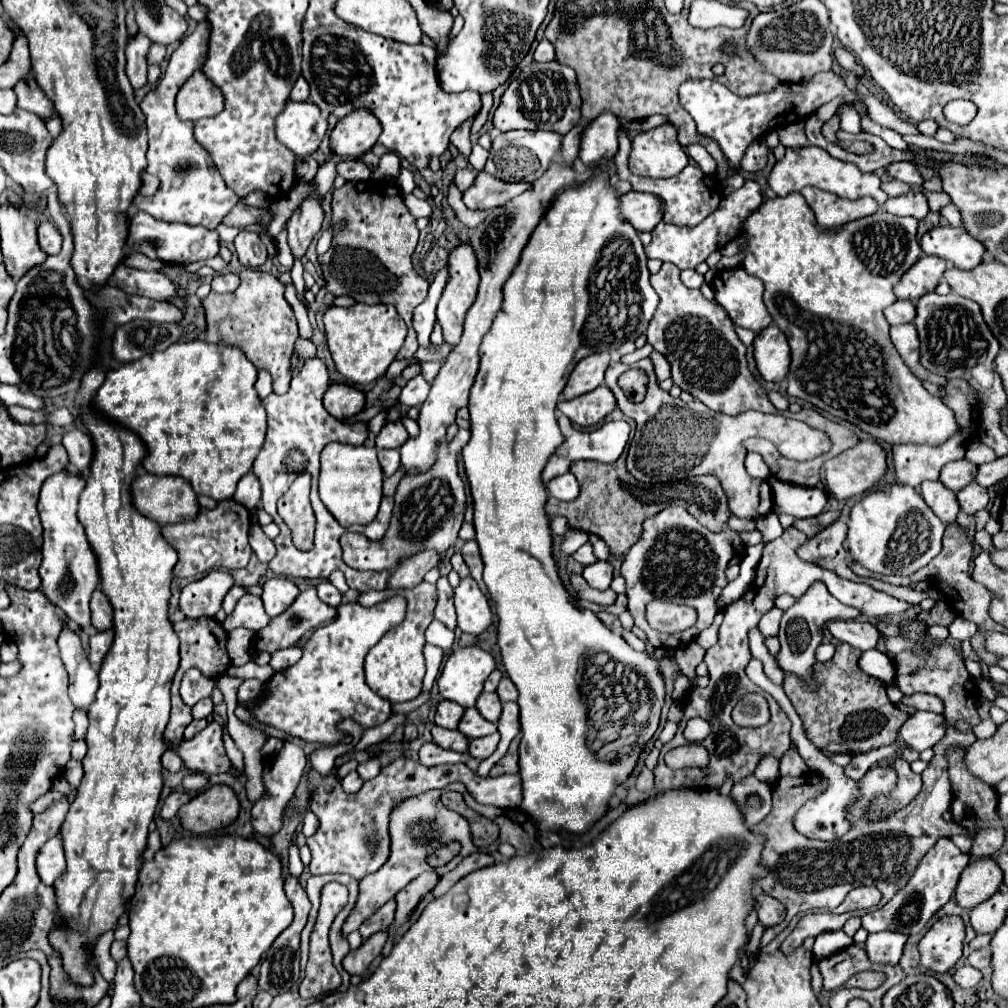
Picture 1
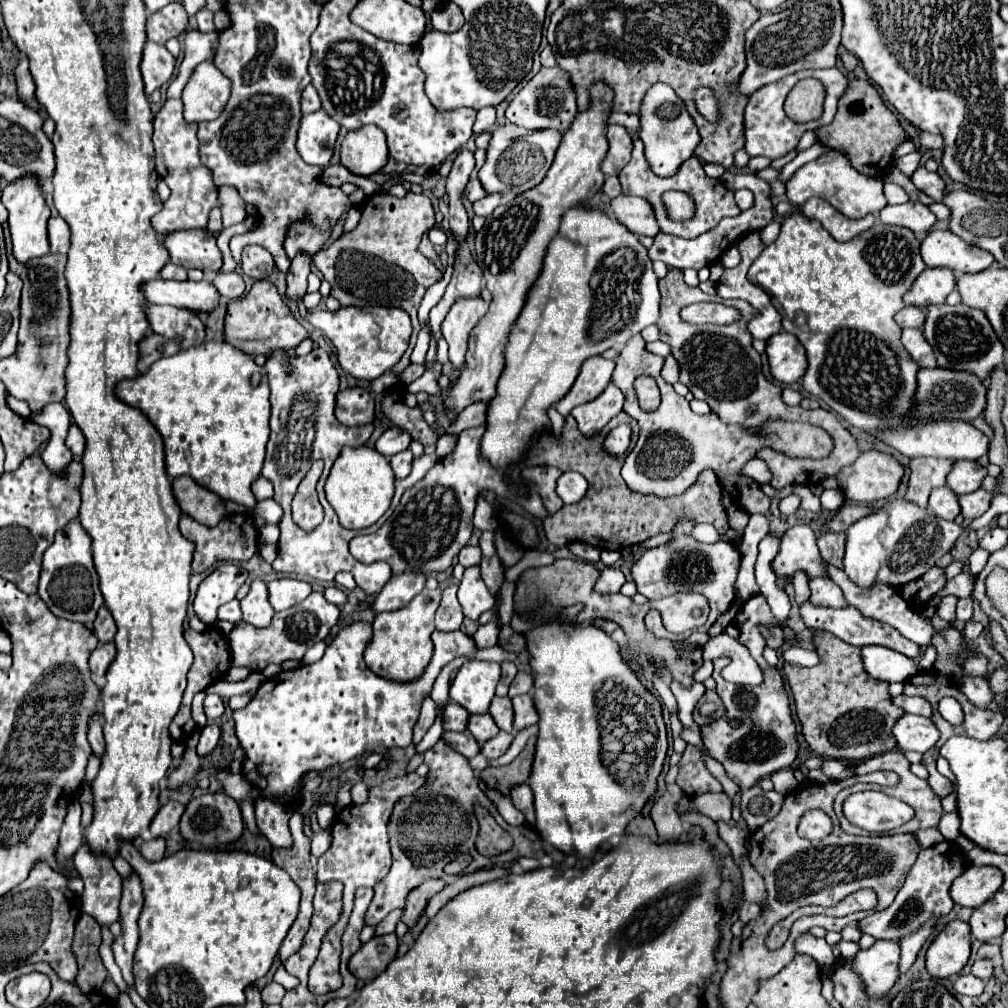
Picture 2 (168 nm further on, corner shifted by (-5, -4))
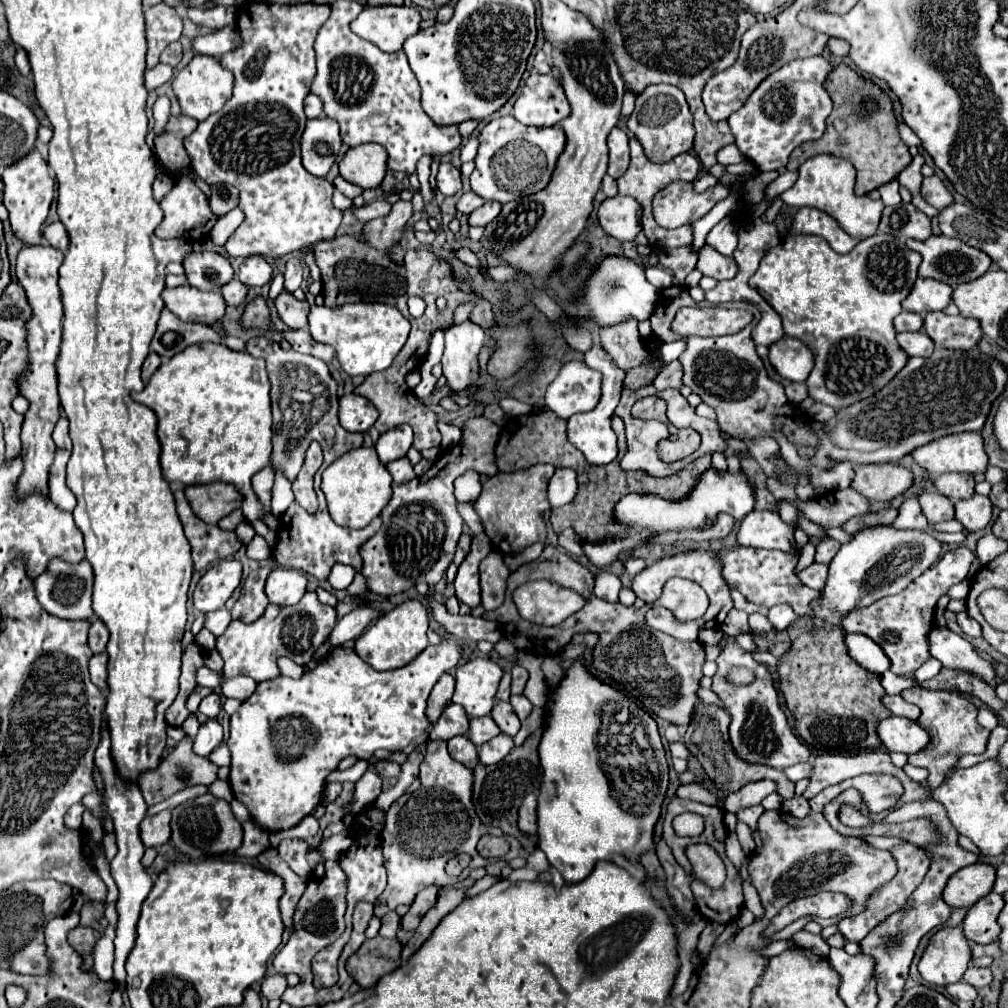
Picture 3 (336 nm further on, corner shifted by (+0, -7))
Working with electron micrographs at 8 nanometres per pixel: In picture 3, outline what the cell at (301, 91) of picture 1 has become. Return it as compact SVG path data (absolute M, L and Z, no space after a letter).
M308 94L306 100L304 100L304 112L306 112L306 118L322 116L322 102L320 102L320 98L316 98L314 94Z

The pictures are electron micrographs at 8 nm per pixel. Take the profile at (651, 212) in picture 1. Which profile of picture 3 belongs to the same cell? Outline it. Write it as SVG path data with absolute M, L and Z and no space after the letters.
M618 194L606 198L598 210L598 218L602 228L620 242L634 240L642 230L642 206L632 196Z

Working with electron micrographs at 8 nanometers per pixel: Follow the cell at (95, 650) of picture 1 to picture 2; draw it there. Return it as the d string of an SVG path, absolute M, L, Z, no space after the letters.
M115 643L99 645L99 647L91 653L91 657L89 657L91 673L93 673L95 677L105 677L107 667L111 665L113 659L115 659Z

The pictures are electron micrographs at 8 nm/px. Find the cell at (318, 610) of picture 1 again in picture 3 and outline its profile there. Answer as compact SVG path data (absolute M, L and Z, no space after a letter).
M306 592L296 606L268 606L264 616L252 624L232 620L226 632L216 640L216 650L224 660L224 676L250 676L256 682L272 680L278 676L276 660L288 656L296 664L308 664L312 654L328 638L336 624L336 610L322 604L316 592Z

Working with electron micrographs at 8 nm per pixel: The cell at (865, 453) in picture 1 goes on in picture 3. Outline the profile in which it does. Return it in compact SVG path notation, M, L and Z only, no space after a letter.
M860 464L854 466L850 488L868 500L888 502L912 486L912 472L896 464Z

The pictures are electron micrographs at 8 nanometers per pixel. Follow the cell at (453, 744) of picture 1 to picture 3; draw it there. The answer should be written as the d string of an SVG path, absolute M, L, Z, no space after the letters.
M454 736L448 740L448 752L454 760L462 762L462 764L468 764L472 760L478 758L476 754L476 746L470 742L468 736Z

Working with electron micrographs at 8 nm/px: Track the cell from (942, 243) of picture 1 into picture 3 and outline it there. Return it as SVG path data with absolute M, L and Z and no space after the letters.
M930 236L928 240L908 240L906 246L910 250L916 250L922 256L918 274L924 278L936 278L940 282L950 284L952 288L956 288L962 282L972 282L976 278L980 278L990 266L992 260L978 248L972 248L964 242L960 242L958 238L946 238L946 236Z

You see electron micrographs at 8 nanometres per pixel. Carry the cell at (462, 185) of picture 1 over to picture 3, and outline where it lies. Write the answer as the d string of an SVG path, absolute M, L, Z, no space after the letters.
M470 190L470 192L464 192L462 198L458 200L458 210L464 212L464 214L470 214L472 210L480 208L482 204L484 204L484 200L482 200L478 194L474 194L474 192Z

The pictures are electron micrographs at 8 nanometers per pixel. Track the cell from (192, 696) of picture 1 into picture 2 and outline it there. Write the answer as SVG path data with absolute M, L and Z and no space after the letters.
M201 691L195 699L193 699L193 721L199 725L199 727L205 727L205 713L203 713L203 699L205 699L205 693Z

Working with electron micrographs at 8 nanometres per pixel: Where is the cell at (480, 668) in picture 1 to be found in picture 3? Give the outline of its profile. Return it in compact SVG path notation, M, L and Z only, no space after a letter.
M490 658L470 660L456 670L454 704L460 704L470 718L488 716L502 678L500 666Z

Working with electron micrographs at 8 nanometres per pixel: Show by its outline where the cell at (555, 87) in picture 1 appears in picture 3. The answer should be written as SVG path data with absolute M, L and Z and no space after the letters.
M530 74L514 104L514 118L526 126L554 126L568 114L570 104L566 100L562 84L552 74Z

